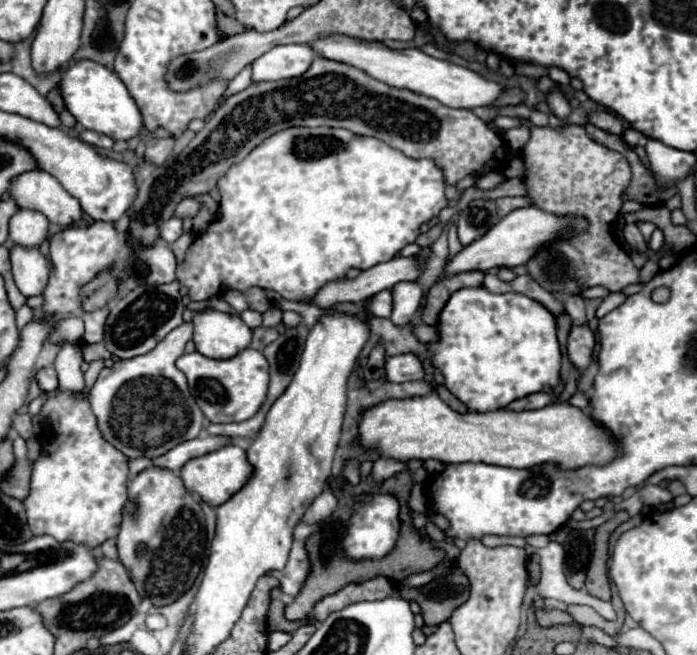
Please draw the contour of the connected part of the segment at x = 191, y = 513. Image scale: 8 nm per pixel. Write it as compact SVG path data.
M155 466L143 470L133 480L129 480L127 490L129 498L123 506L123 522L117 536L119 560L127 568L137 592L143 598L149 598L153 606L173 604L193 586L201 570L201 562L207 556L207 532L205 532L205 516L201 504L193 494L185 490L181 478L175 472Z

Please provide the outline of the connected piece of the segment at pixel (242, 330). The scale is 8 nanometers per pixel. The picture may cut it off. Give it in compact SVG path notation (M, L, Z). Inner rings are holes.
M205 310L197 312L191 322L197 352L207 358L227 360L251 344L251 328L235 314Z

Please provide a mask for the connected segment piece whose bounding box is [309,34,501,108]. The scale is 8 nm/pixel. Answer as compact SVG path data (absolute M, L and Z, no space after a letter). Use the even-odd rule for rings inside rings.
M329 34L329 36L317 36L311 44L313 52L327 60L345 62L349 66L355 66L363 72L367 72L371 78L385 82L393 88L405 88L429 98L439 100L445 106L451 108L477 108L477 106L489 106L499 94L501 86L495 82L489 82L481 78L479 74L461 68L457 64L451 64L447 60L437 60L421 52L419 48L405 48L405 50L393 50L377 40L361 40L347 34Z

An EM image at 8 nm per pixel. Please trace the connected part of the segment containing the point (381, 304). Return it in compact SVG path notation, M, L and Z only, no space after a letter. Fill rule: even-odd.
M391 290L385 292L377 292L375 296L371 296L367 300L367 308L373 316L379 318L389 318L391 316L391 308L393 308L393 300L391 300Z

